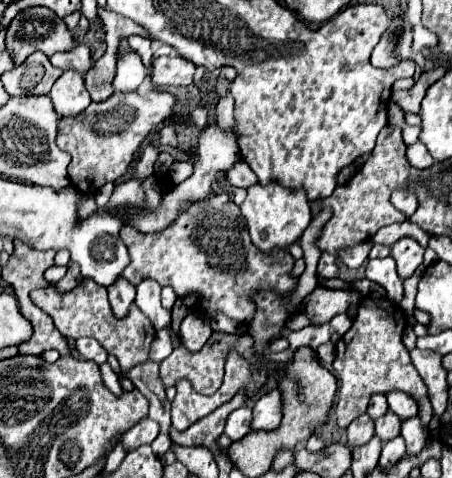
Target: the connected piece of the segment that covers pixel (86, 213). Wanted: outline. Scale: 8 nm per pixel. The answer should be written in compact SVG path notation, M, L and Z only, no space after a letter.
M89 197L79 202L79 218L81 218L81 220L89 218L89 216L91 216L91 214L97 210L98 206L94 197Z

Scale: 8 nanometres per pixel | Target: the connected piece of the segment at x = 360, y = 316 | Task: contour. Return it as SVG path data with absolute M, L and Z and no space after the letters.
M363 298L357 308L357 316L353 320L353 326L349 332L337 342L337 356L333 362L333 374L339 380L339 392L337 392L337 424L339 428L347 428L357 416L367 412L369 398L377 392L387 394L391 390L401 390L415 398L419 404L419 418L423 422L423 428L429 428L429 422L433 418L431 402L427 396L427 386L423 378L417 374L409 350L403 344L403 332L407 326L407 316L403 314L401 306L391 302L389 298L373 300Z

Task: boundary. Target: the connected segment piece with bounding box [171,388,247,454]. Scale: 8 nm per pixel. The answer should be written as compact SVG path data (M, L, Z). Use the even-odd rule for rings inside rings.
M243 388L235 394L233 400L219 406L209 416L197 420L187 430L177 432L175 428L171 428L171 440L179 446L199 446L201 444L201 446L207 446L213 454L217 454L217 450L221 450L221 448L215 444L215 440L217 440L217 436L221 436L224 432L227 414L233 412L235 408L239 408L241 404L245 404L245 398L247 398L247 390Z

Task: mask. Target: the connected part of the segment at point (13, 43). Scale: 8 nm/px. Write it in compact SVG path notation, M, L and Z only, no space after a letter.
M31 6L29 10L21 10L21 14L17 14L17 18L13 18L13 22L9 24L7 38L5 38L7 52L15 66L25 62L25 56L33 52L43 52L45 56L51 58L55 52L71 50L73 44L75 44L75 38L67 28L67 24L61 18L57 18L53 10L45 10L45 6Z

